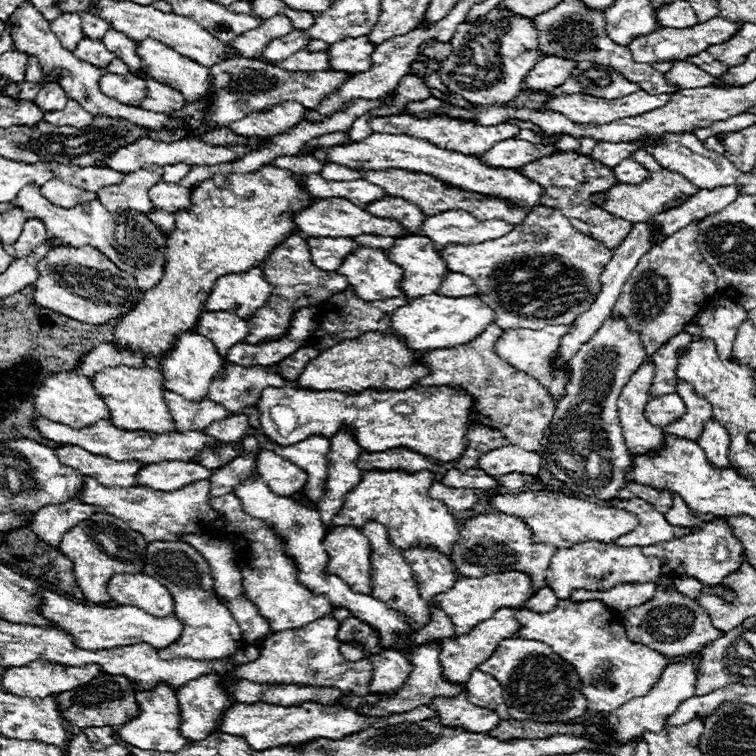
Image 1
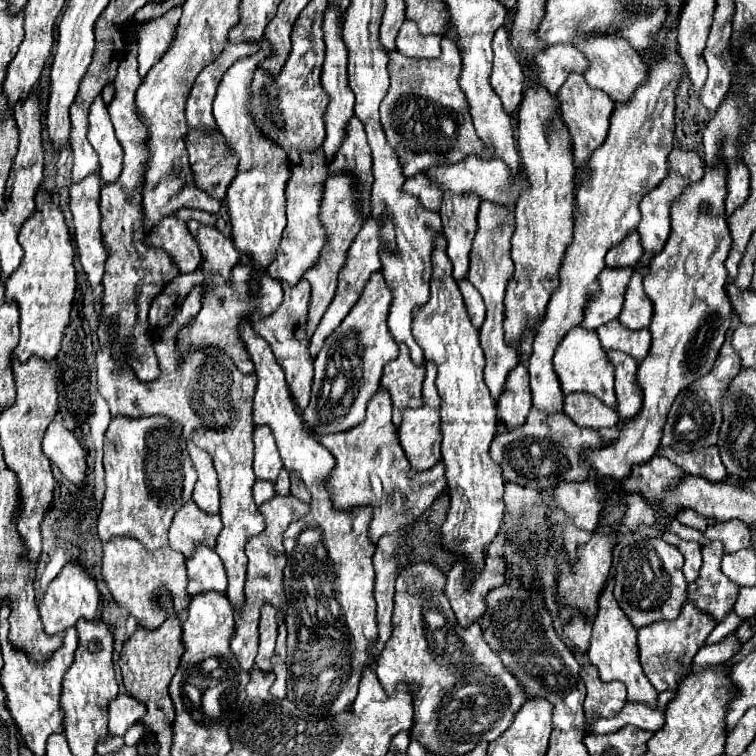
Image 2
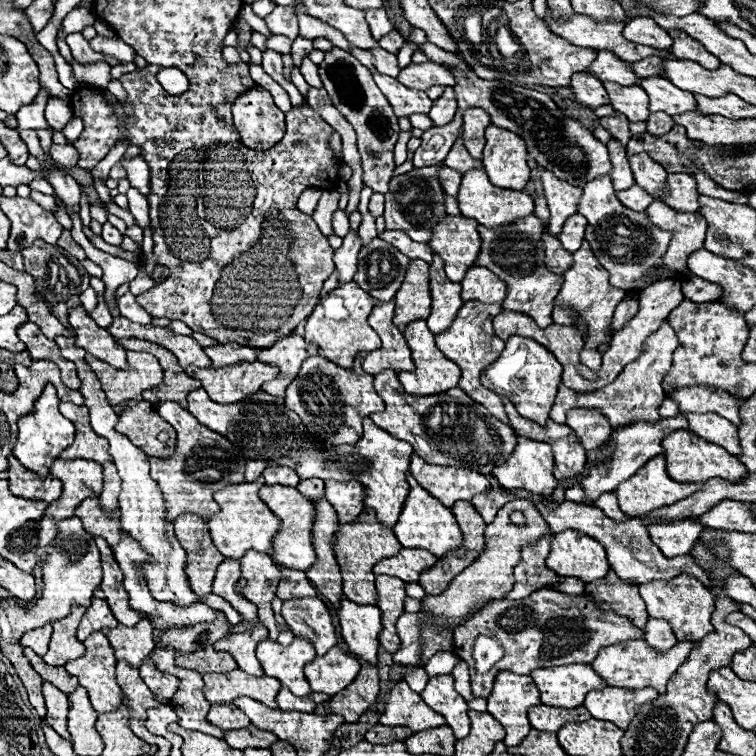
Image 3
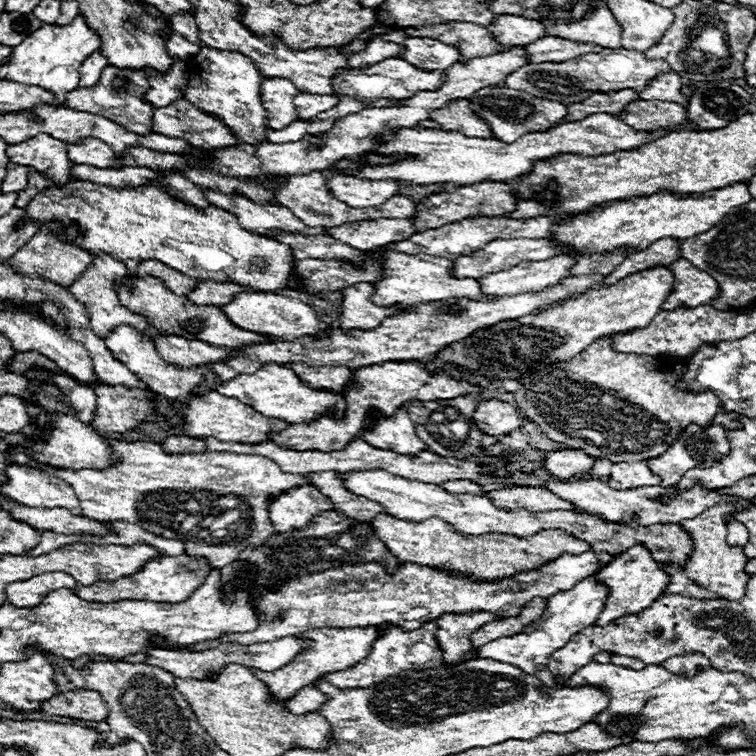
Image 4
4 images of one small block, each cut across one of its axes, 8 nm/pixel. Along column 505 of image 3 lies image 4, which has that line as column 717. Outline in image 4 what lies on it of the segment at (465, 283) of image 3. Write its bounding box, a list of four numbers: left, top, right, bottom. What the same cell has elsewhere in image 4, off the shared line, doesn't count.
[662,258,720,310]

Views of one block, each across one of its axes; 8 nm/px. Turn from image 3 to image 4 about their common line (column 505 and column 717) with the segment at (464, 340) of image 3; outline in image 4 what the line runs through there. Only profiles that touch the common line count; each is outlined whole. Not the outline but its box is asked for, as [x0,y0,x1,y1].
[716,406,744,430]

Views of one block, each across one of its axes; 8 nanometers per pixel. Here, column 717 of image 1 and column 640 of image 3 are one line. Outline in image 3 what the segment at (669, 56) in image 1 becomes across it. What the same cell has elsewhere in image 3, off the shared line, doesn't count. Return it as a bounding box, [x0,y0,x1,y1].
[622,18,672,50]

